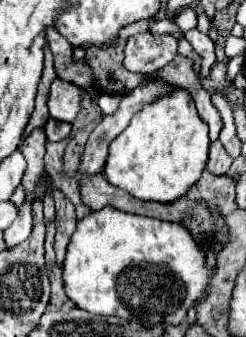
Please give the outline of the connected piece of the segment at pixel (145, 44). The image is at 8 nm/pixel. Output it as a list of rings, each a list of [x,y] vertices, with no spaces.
[[[140,33],[125,47],[124,66],[133,73],[152,73],[168,65],[178,53],[178,41],[168,35]]]

